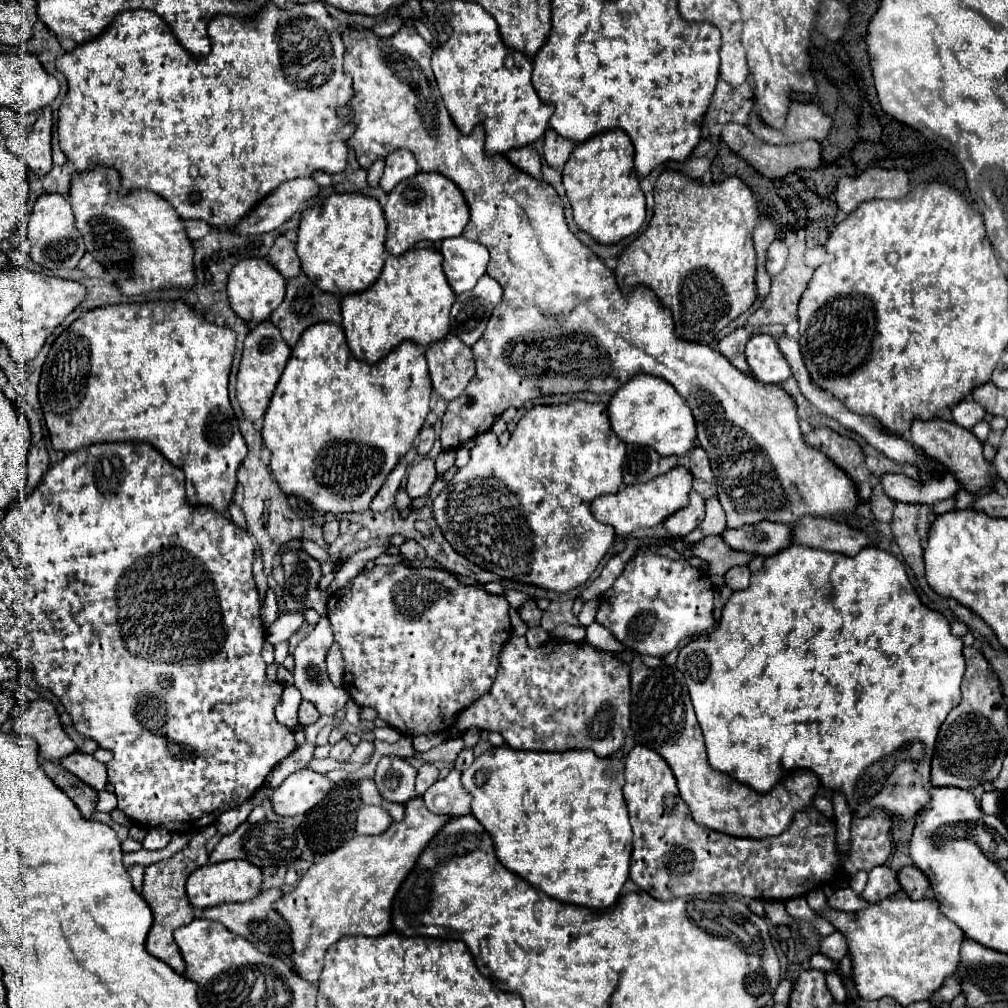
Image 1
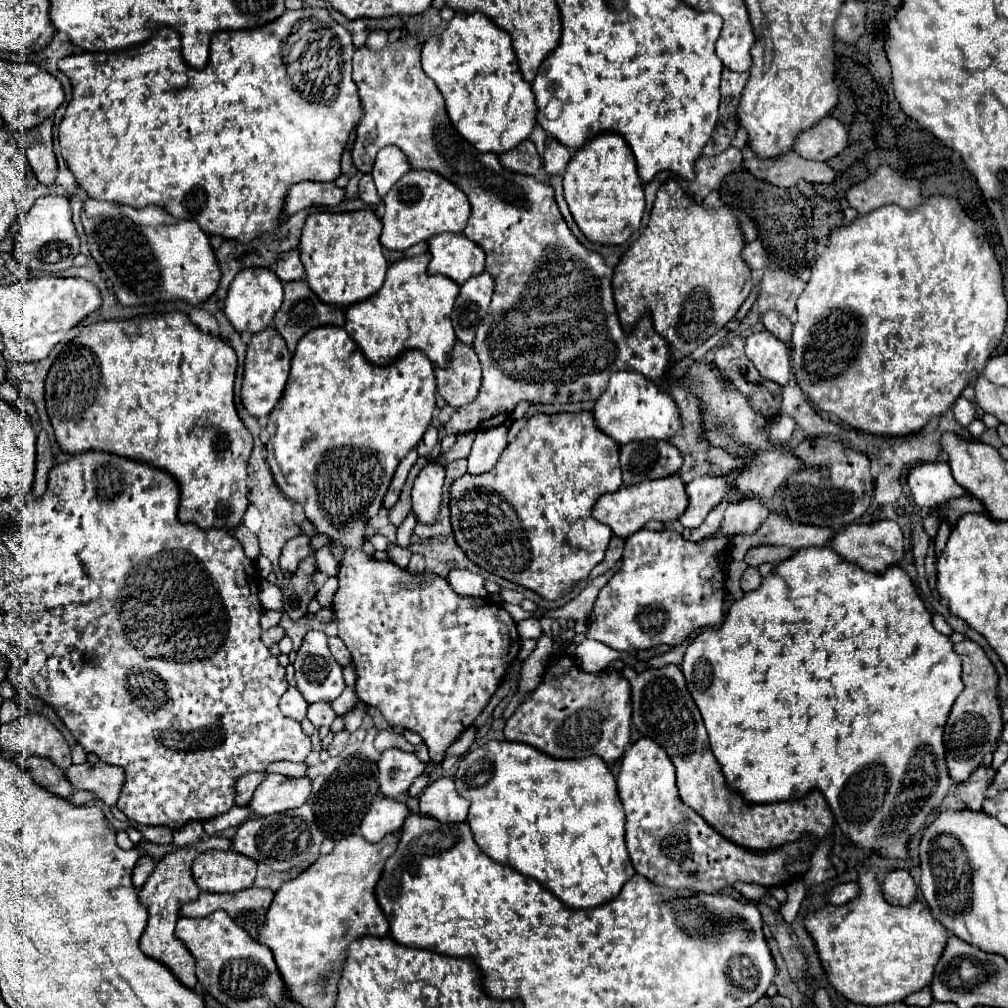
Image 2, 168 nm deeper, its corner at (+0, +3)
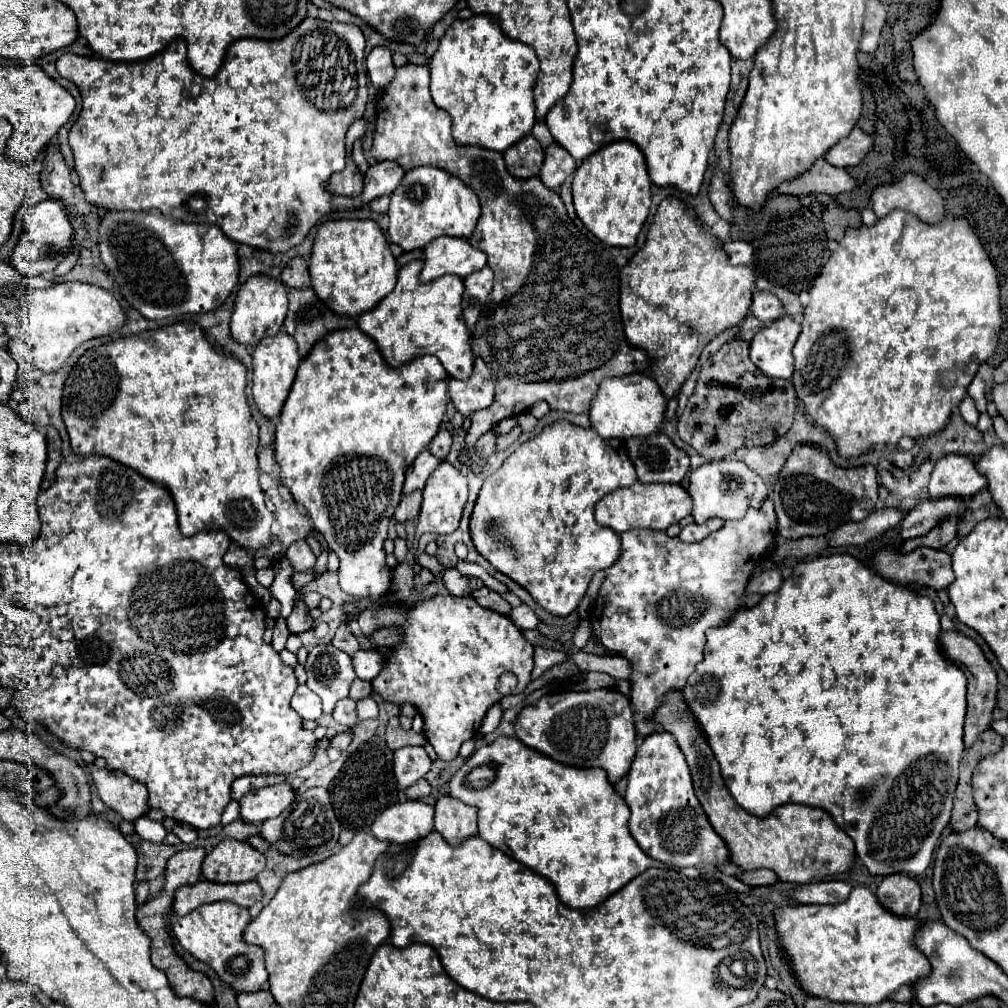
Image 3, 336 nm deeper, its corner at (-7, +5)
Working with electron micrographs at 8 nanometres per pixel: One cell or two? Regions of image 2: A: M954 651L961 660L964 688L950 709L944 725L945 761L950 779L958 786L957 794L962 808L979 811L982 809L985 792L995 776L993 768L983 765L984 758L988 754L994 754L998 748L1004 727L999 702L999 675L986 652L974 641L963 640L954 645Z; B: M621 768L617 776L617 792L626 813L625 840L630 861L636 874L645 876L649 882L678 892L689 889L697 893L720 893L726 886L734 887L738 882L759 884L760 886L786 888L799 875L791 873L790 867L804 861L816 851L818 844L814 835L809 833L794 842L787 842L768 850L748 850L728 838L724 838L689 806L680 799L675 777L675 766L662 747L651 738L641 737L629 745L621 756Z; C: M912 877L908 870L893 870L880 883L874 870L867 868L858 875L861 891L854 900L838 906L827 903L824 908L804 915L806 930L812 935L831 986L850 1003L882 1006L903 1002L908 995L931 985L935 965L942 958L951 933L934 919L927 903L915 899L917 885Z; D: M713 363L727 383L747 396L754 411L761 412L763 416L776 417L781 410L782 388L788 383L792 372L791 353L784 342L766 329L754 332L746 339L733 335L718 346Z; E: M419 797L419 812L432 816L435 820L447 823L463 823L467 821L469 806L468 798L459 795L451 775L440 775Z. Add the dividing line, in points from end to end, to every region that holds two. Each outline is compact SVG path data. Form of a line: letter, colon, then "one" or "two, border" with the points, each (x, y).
A: two, border (982, 765), (969, 776), (957, 785)
B: one
C: two, border (881, 883), (882, 895), (890, 903), (905, 906), (915, 901)
D: two, border (745, 339), (744, 352), (755, 369), (763, 377), (782, 387)
E: one

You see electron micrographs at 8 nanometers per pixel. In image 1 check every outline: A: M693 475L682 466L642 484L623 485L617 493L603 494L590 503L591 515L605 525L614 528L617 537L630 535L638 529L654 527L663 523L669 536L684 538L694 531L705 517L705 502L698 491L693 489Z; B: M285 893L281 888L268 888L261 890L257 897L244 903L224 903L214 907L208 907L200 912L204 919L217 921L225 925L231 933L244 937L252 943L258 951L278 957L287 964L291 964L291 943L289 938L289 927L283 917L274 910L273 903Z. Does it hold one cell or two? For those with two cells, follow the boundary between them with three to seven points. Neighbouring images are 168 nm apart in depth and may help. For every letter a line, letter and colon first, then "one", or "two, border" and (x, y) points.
A: two, border (692, 488), (685, 505), (672, 513), (663, 524)
B: one

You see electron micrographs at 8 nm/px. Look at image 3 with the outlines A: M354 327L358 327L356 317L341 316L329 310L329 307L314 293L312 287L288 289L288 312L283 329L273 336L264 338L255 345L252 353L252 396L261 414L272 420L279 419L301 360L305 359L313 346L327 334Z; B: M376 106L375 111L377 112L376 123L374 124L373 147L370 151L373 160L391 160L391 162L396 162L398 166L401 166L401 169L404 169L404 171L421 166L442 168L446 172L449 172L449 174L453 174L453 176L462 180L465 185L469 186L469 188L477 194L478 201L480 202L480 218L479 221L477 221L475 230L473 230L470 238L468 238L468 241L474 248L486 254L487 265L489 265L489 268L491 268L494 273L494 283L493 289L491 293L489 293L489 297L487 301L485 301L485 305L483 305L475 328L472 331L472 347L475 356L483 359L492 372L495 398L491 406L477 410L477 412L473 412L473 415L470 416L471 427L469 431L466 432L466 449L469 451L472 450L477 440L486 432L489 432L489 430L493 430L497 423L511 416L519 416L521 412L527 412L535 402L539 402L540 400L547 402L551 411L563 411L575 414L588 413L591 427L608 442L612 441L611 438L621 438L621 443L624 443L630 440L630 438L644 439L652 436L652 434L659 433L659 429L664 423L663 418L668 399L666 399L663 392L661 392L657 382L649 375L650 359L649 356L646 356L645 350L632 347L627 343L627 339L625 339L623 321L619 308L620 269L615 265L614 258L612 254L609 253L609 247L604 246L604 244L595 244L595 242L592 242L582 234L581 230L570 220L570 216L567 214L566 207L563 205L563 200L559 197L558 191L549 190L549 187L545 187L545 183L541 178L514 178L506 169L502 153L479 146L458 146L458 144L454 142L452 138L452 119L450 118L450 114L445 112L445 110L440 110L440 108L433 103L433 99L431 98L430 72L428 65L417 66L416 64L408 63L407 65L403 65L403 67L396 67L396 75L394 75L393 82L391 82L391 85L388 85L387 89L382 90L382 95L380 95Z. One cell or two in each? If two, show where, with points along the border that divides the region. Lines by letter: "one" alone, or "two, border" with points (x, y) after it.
A: two, border (283, 327), (296, 342), (297, 353), (301, 359)
B: two, border (648, 372), (637, 371), (605, 377), (599, 383), (594, 393), (587, 410), (588, 412)

